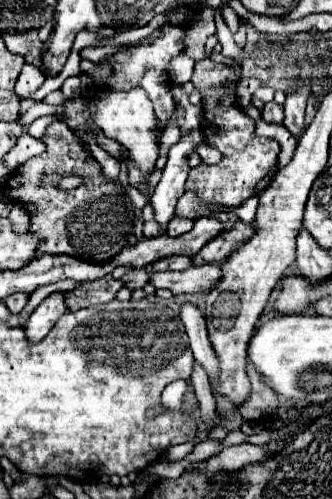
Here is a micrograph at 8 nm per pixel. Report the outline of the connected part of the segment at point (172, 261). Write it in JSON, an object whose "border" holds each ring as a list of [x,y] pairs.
{"border":[[[168,256],[162,260],[156,260],[156,264],[148,264],[146,270],[148,272],[158,272],[158,270],[184,270],[188,268],[188,264],[192,264],[192,258],[188,256]]]}

